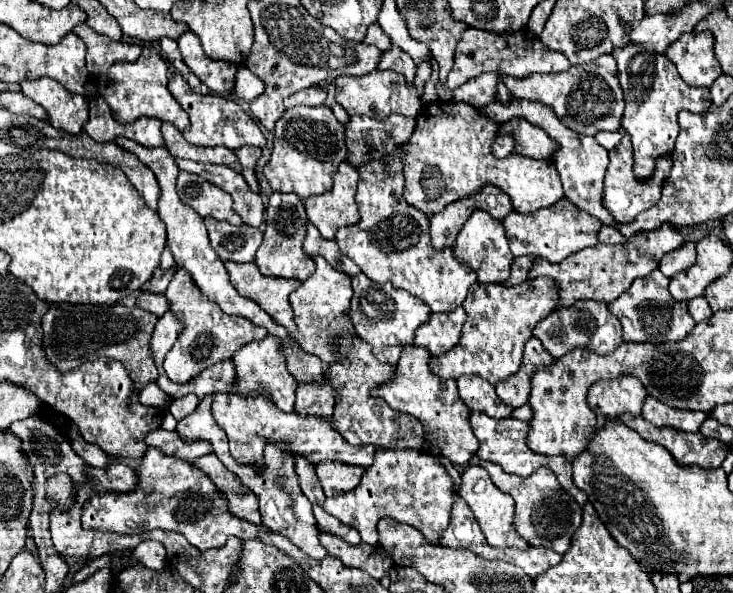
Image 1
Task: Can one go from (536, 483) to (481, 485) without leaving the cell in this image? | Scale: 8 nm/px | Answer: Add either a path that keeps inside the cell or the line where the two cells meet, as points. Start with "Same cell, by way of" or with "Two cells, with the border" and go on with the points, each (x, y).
Two cells, with the border (479, 465), (487, 470), (493, 484), (501, 492), (510, 494), (511, 498), (513, 498), (515, 503), (515, 513), (513, 514), (515, 532), (530, 547)

